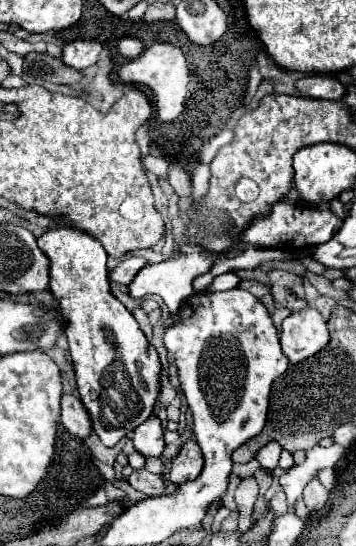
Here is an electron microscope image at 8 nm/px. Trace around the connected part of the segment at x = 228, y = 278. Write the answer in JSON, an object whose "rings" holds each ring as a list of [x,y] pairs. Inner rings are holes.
{"rings":[[[223,273],[219,277],[215,277],[213,285],[207,291],[225,291],[225,289],[233,289],[241,283],[241,277],[237,273]]]}

